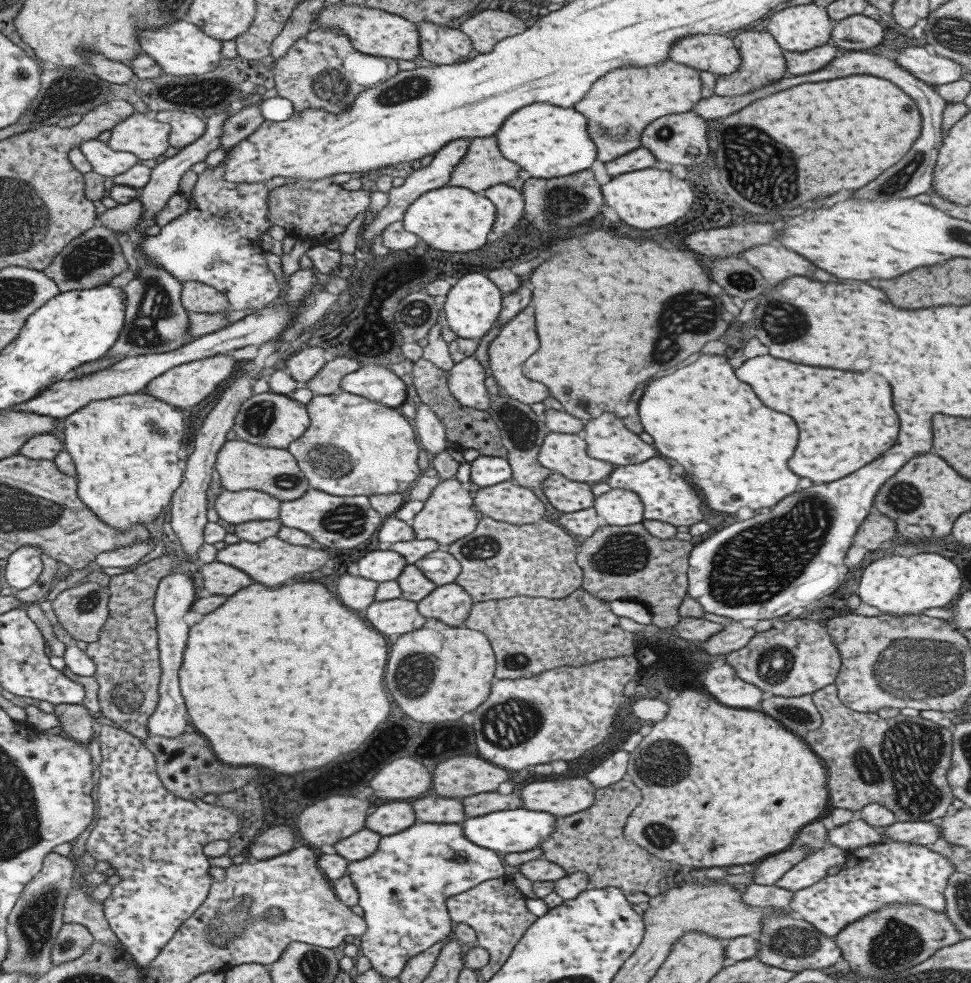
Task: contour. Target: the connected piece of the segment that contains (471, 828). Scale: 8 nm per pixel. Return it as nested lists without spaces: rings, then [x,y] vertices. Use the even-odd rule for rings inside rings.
[[[525,808],[501,809],[497,812],[465,818],[461,825],[463,836],[477,846],[488,848],[496,853],[525,852],[537,847],[547,835],[551,835],[553,814],[533,812]]]

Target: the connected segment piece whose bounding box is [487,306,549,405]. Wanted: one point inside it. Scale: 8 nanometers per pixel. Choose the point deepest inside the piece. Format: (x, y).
(516, 341)

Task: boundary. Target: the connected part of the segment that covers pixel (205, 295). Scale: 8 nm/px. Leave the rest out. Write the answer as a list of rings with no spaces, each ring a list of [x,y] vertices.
[[[193,280],[183,282],[180,301],[187,312],[215,313],[229,308],[227,297],[223,293]]]

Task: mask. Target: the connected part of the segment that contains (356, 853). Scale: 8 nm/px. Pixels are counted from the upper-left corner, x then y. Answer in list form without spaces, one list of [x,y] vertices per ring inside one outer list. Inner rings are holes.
[[[363,828],[351,836],[346,836],[332,844],[335,854],[346,861],[363,860],[373,854],[379,842],[379,834]]]

